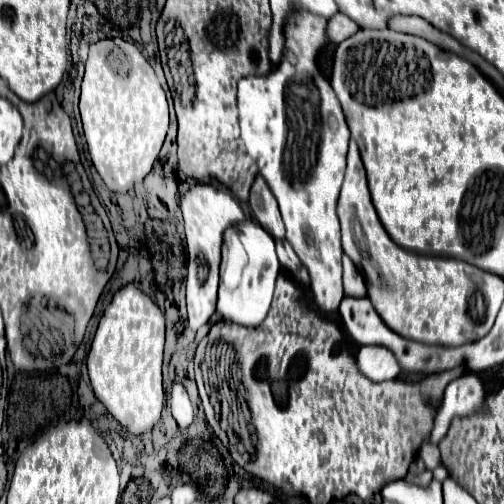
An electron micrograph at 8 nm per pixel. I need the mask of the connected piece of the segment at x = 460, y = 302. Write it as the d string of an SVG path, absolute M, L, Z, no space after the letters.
M350 141L348 149L348 167L346 167L346 179L340 191L338 199L338 215L342 223L342 241L344 251L348 249L348 241L352 239L352 229L348 229L348 217L342 209L354 209L358 223L362 225L364 237L368 241L368 259L360 263L360 269L366 273L368 283L368 299L372 299L376 311L380 311L380 317L388 327L394 331L400 331L406 339L416 339L420 343L432 343L432 345L446 345L446 347L458 347L470 341L480 339L486 335L478 329L478 323L472 317L470 301L474 293L478 291L478 277L486 277L488 273L482 273L478 267L468 265L466 261L452 259L452 257L428 257L418 255L408 249L400 249L386 229L382 227L376 209L370 199L368 183L366 183L366 171L358 153L358 145Z

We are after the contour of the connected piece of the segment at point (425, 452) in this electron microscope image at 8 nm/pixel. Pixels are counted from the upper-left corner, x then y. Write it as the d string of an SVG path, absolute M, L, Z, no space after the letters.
M428 439L422 443L418 455L424 459L426 463L426 469L436 469L440 465L440 451L436 445L432 445Z

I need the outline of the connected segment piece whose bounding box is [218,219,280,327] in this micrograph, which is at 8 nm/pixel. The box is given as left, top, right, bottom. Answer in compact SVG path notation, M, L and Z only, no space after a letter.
M248 219L244 223L238 225L240 231L240 241L248 253L248 265L244 269L242 281L238 287L228 289L228 285L224 285L224 279L220 283L218 289L218 311L222 313L224 319L246 325L246 327L256 327L260 325L270 309L272 303L272 293L274 293L274 283L280 271L280 261L276 255L276 241L272 235L268 235L268 231L264 227L260 227L260 223Z

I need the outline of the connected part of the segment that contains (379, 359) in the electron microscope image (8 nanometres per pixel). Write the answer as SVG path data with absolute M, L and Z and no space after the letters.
M382 345L362 347L358 353L358 369L372 381L388 381L396 379L400 373L400 365L392 351Z

